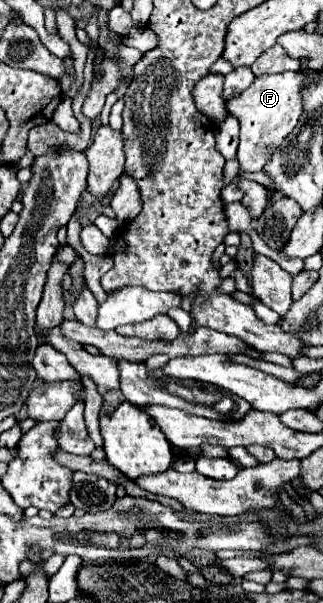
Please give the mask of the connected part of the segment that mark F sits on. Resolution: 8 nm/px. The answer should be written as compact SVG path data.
M301 70L269 74L269 76L257 76L247 90L227 100L227 110L241 124L241 134L239 134L241 142L237 150L237 160L241 170L259 172L267 162L267 154L273 152L273 148L277 148L289 132L293 132L303 112L303 96L301 96L303 88L305 88L305 74Z

